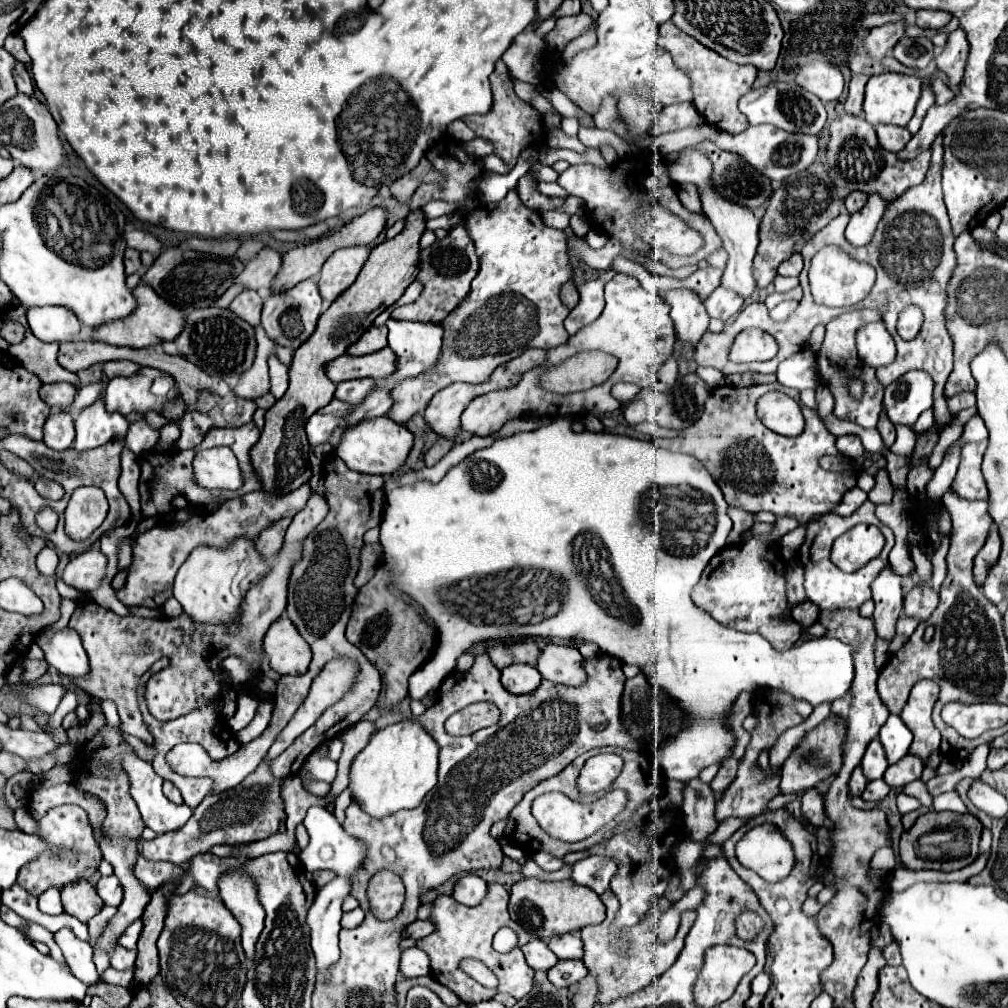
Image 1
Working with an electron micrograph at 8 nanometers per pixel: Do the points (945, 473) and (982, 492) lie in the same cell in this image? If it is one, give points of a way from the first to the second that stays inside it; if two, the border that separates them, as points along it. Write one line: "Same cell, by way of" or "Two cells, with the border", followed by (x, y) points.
Two cells, with the border (951, 489), (952, 482), (956, 477), (959, 468), (959, 463), (961, 460), (961, 447), (959, 445)

